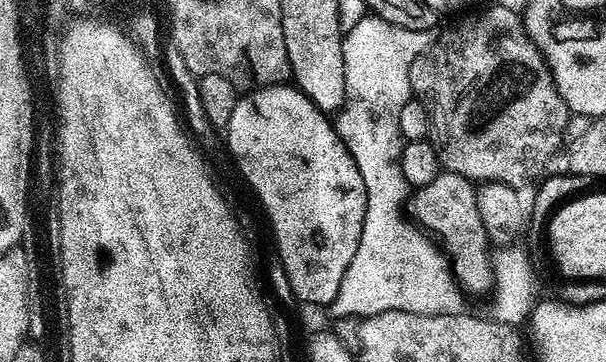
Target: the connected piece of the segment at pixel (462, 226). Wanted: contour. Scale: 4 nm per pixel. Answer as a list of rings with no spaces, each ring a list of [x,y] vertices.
[[[440,170],[439,175],[429,181],[429,185],[418,188],[409,199],[409,211],[414,222],[438,240],[442,250],[453,262],[453,270],[459,283],[468,292],[483,291],[486,287],[488,290],[493,283],[493,259],[487,253],[489,240],[485,225],[481,225],[476,190],[476,184],[472,180],[452,171]]]

